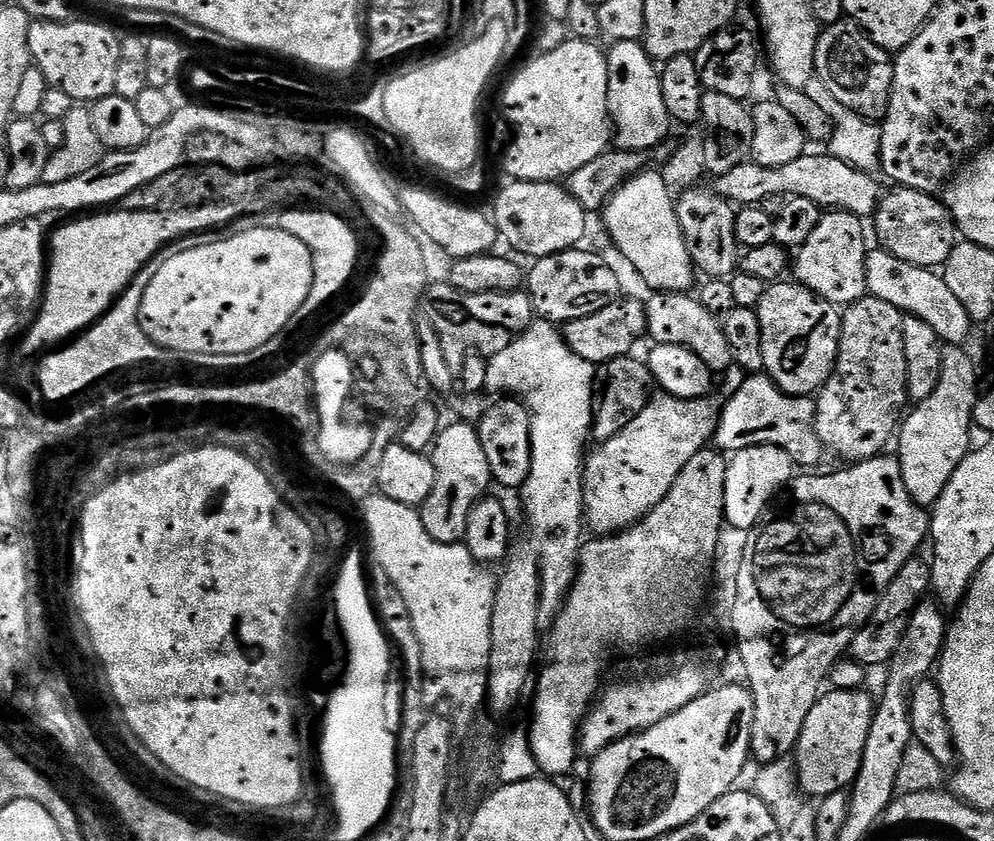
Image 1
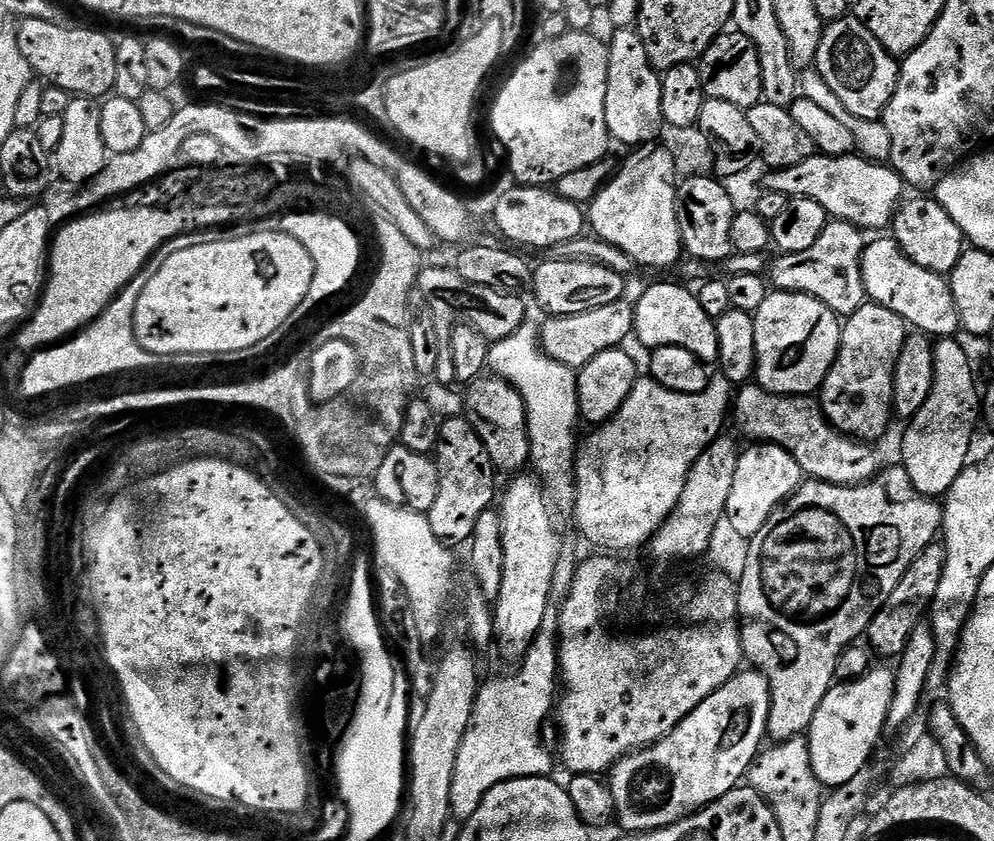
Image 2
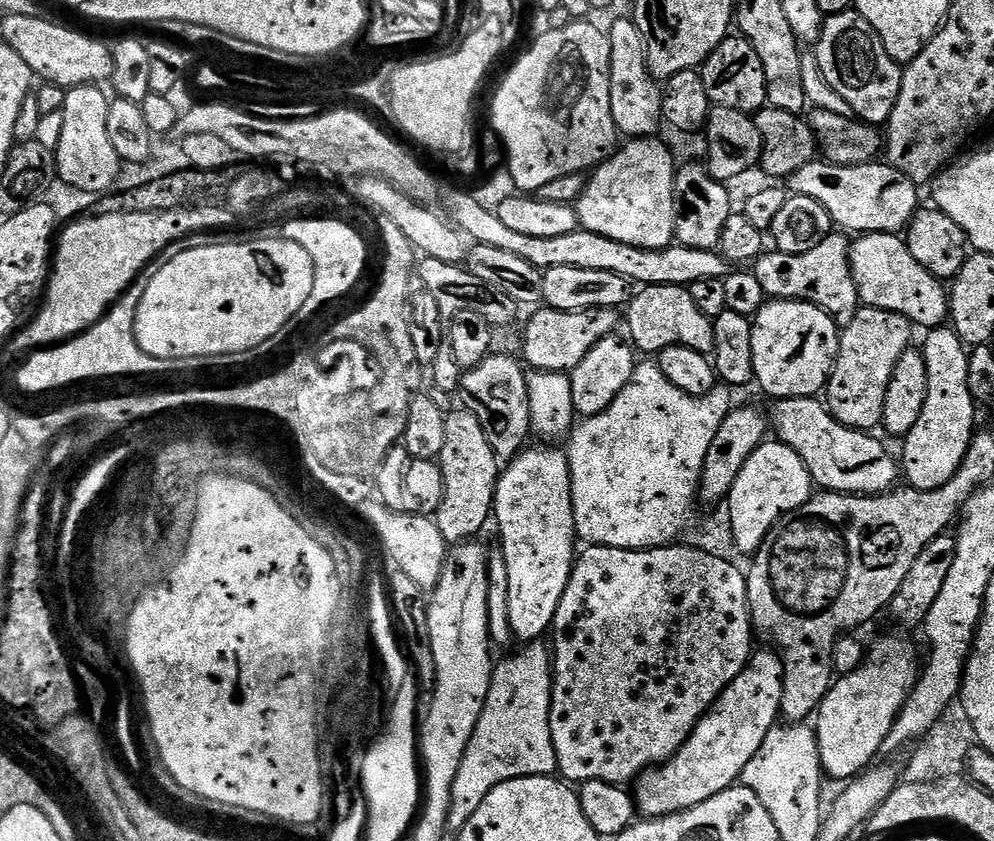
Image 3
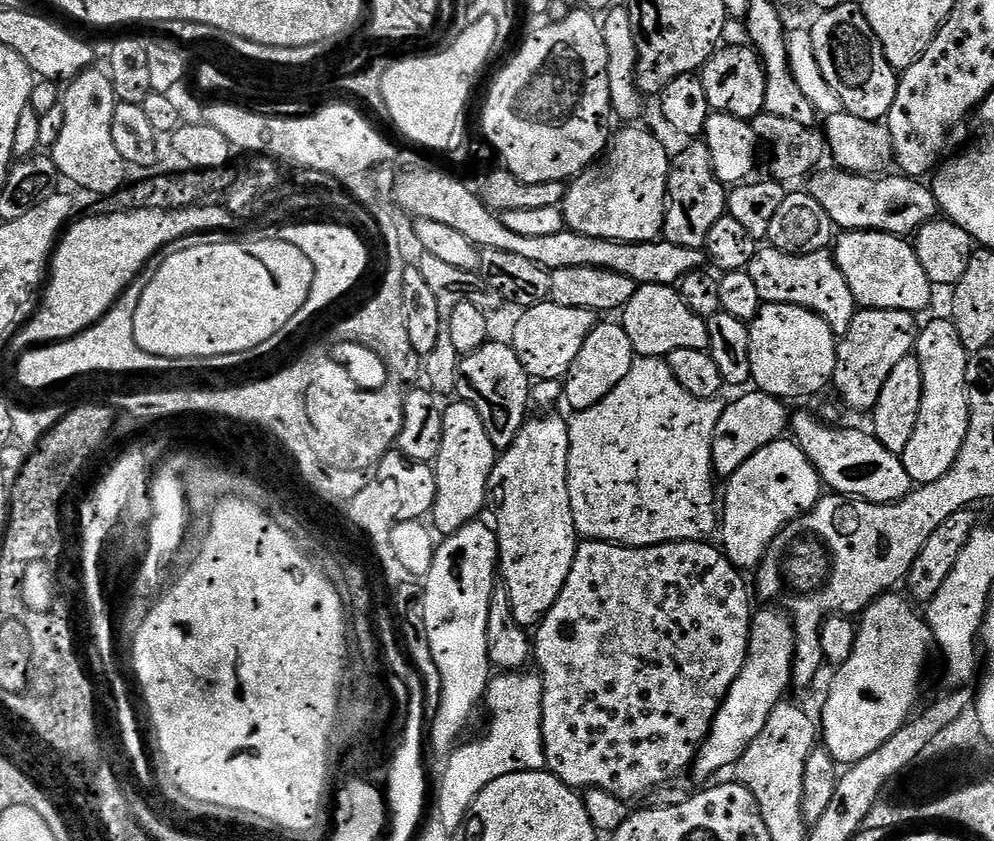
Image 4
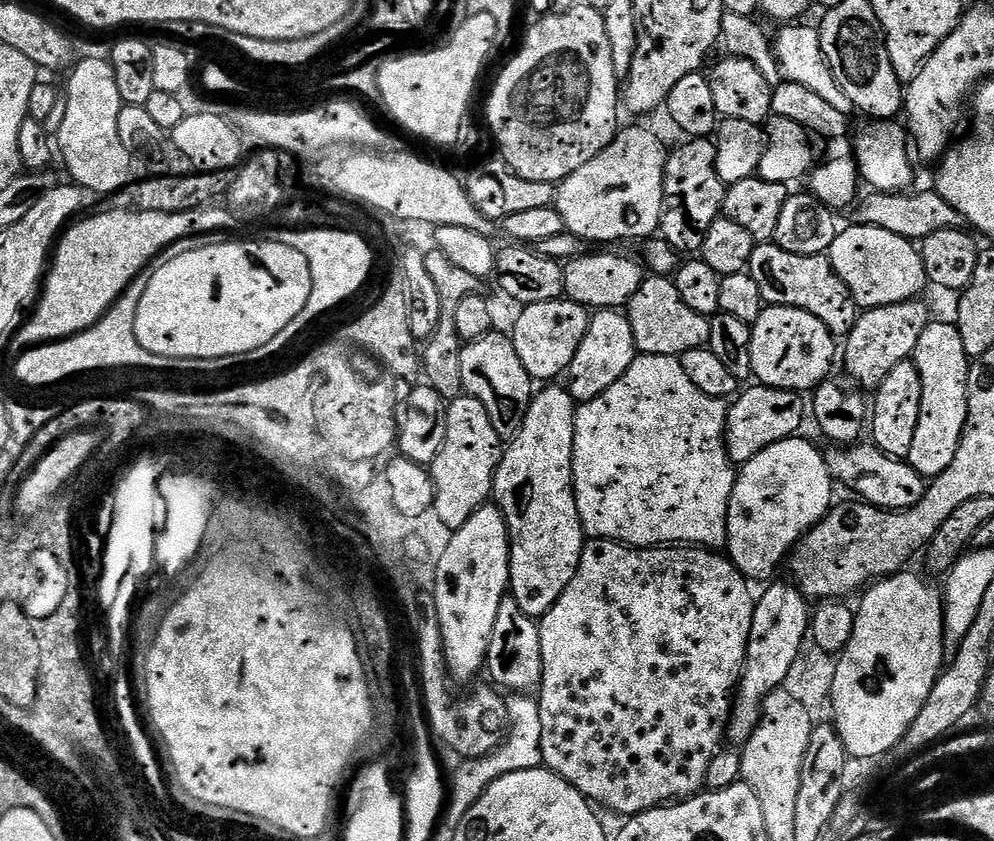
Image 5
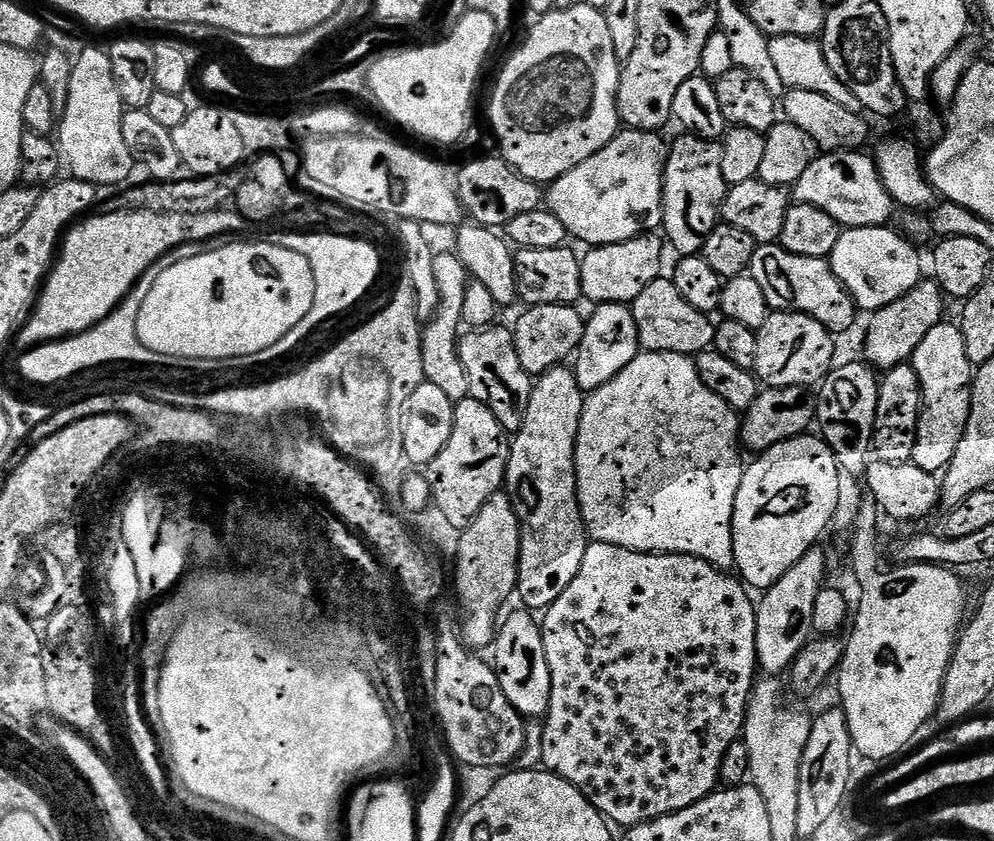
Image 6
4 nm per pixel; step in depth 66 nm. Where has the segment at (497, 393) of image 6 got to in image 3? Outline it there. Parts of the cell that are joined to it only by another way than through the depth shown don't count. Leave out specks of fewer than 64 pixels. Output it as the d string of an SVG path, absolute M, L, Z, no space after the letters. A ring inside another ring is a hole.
M489 354L478 366L467 369L458 381L458 388L464 395L463 407L482 422L482 430L486 430L494 454L504 462L524 451L532 432L528 376L524 372L525 365L521 364L512 356Z

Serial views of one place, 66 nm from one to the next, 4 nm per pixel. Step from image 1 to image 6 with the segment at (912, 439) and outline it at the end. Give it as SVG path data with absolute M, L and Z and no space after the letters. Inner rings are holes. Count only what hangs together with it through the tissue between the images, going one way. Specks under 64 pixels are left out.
M941 322L918 342L918 350L911 358L911 365L920 379L920 391L922 393L922 407L920 421L916 427L916 441L914 442L914 454L911 463L918 465L922 470L933 474L940 474L947 469L948 463L954 458L954 450L958 450L958 442L964 437L964 427L970 414L972 405L972 377L974 366L970 358L966 358L966 342L960 332L959 323Z

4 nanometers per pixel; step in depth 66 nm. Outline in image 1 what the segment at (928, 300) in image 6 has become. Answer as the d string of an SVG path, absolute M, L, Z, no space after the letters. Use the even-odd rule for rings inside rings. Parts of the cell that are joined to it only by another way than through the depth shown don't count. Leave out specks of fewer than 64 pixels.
M871 294L864 296L860 300L855 300L853 304L847 305L843 309L842 319L840 321L840 352L836 355L836 366L832 370L831 378L824 383L818 395L815 397L816 405L816 433L820 436L821 445L825 449L828 448L836 456L841 456L844 462L859 462L868 460L871 456L881 455L885 451L884 448L888 444L888 439L895 437L898 432L898 425L901 423L902 417L905 415L906 409L909 407L908 399L908 371L906 370L906 354L904 353L904 321L905 313L901 312L890 302L882 302L877 296Z

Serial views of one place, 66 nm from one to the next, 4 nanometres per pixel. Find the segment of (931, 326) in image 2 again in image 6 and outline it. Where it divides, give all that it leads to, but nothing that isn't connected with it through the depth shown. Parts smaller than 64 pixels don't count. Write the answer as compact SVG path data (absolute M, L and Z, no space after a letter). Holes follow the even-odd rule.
M888 226L878 228L844 228L838 238L838 246L834 246L830 263L834 274L842 282L842 286L852 296L857 309L871 314L876 312L882 306L890 306L890 302L898 302L914 286L919 284L922 279L920 273L920 256L917 245L913 241L905 238L899 231L893 230Z

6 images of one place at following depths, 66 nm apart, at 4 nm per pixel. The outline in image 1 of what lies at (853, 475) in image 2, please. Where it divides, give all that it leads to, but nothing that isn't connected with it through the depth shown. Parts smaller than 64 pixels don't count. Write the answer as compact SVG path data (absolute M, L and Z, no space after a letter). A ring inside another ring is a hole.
M748 374L743 377L740 389L727 401L723 401L720 409L720 421L716 427L714 444L719 451L725 454L735 454L746 450L750 446L773 444L792 455L797 465L805 464L805 469L812 470L820 460L822 445L820 436L816 433L816 405L809 397L791 396L780 389L771 376L767 374Z

